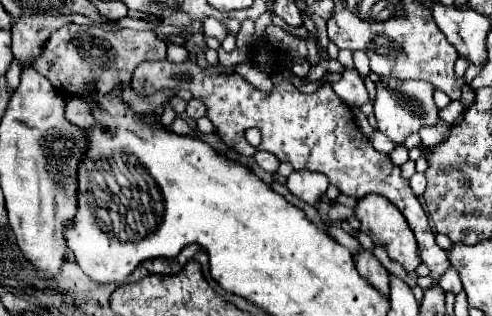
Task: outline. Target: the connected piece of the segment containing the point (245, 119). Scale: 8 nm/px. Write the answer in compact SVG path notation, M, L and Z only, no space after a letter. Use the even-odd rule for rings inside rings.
M147 61L147 63L141 63L135 69L135 75L133 75L131 85L135 89L143 91L145 95L151 93L151 91L157 91L157 89L165 89L165 87L171 87L171 89L189 89L195 99L201 99L207 105L207 117L217 127L217 133L225 141L225 145L231 147L231 149L235 149L239 155L253 157L257 153L257 147L253 149L245 141L245 135L243 135L249 127L257 127L261 131L261 135L263 135L263 141L261 141L259 149L269 151L269 153L277 155L281 161L291 163L293 169L311 169L311 171L319 171L319 173L327 175L329 183L335 185L341 195L351 195L351 197L357 197L359 199L363 195L375 193L375 195L387 197L405 215L409 227L413 229L415 239L419 243L419 257L431 269L431 279L433 281L439 279L451 267L449 265L449 259L447 259L447 253L435 243L435 233L429 227L427 213L423 211L417 195L411 191L409 181L405 177L401 177L401 169L397 165L393 165L393 161L391 161L389 155L379 153L379 151L375 151L371 147L369 139L357 129L357 125L353 121L353 115L349 113L349 105L333 91L331 85L323 83L315 93L305 95L305 93L299 93L297 87L291 81L281 81L281 83L275 83L273 85L271 93L265 93L265 91L253 87L249 81L245 81L237 73L219 73L218 67L199 69L195 63L171 63L171 61Z

